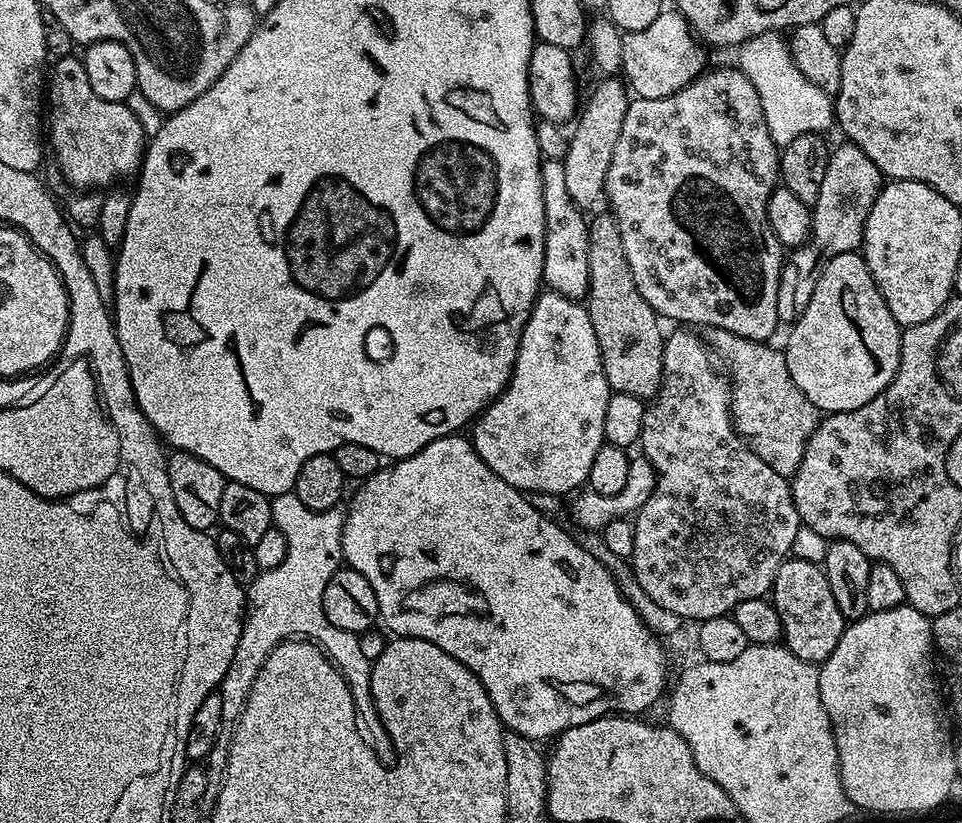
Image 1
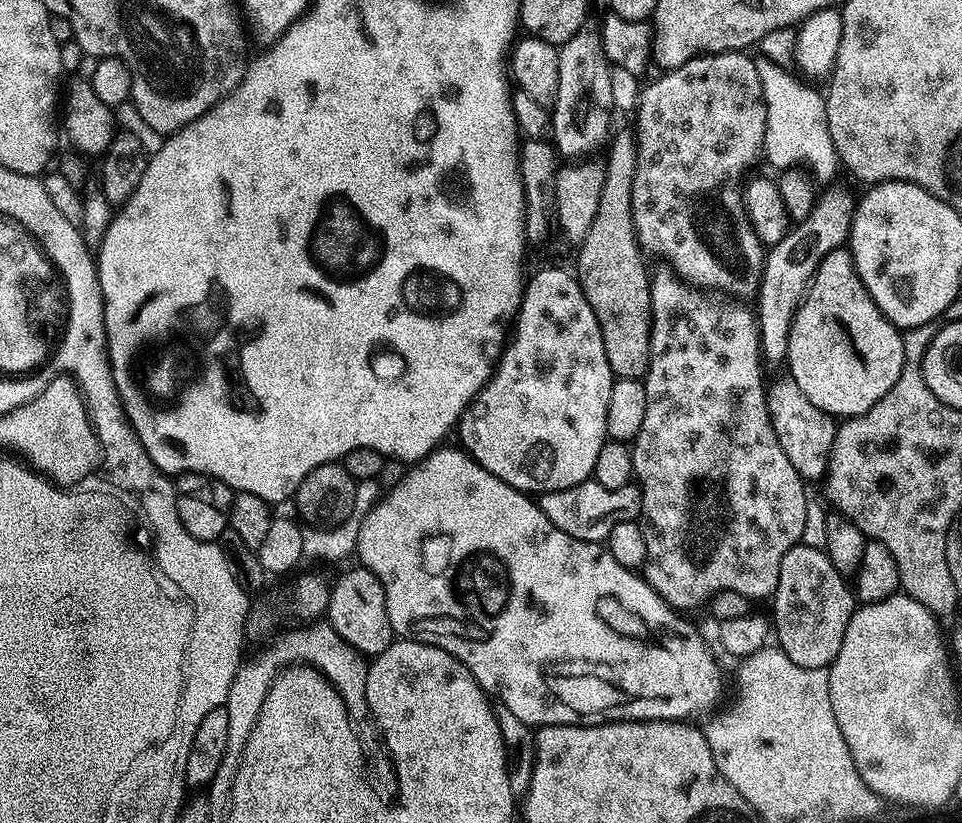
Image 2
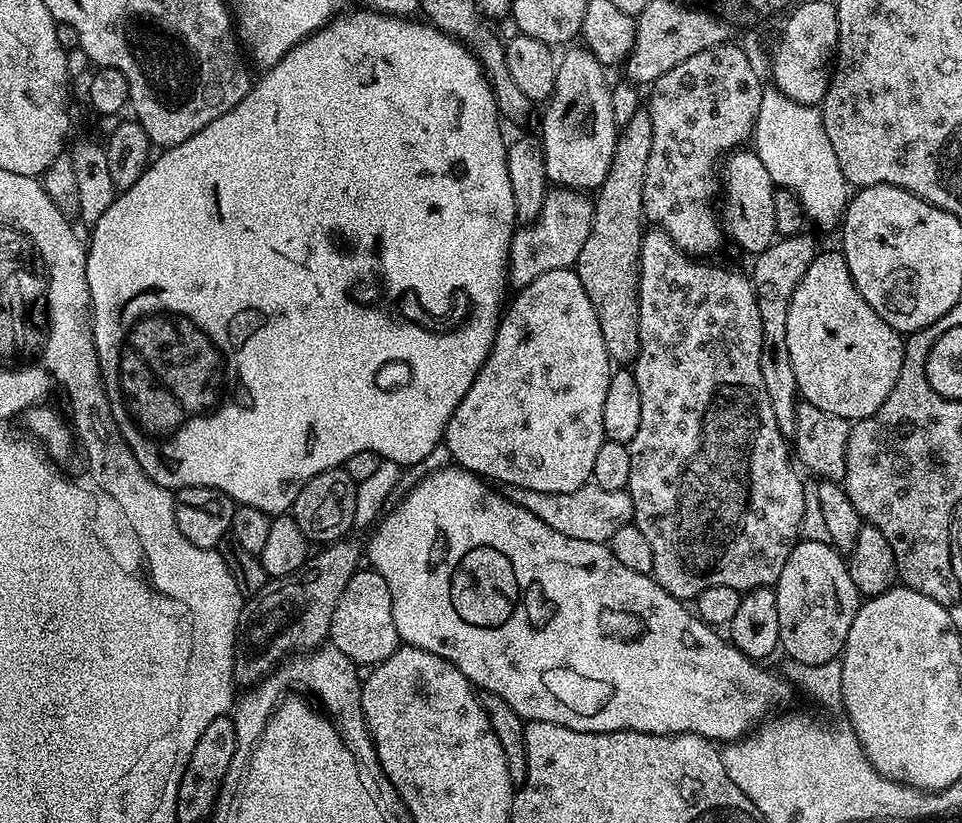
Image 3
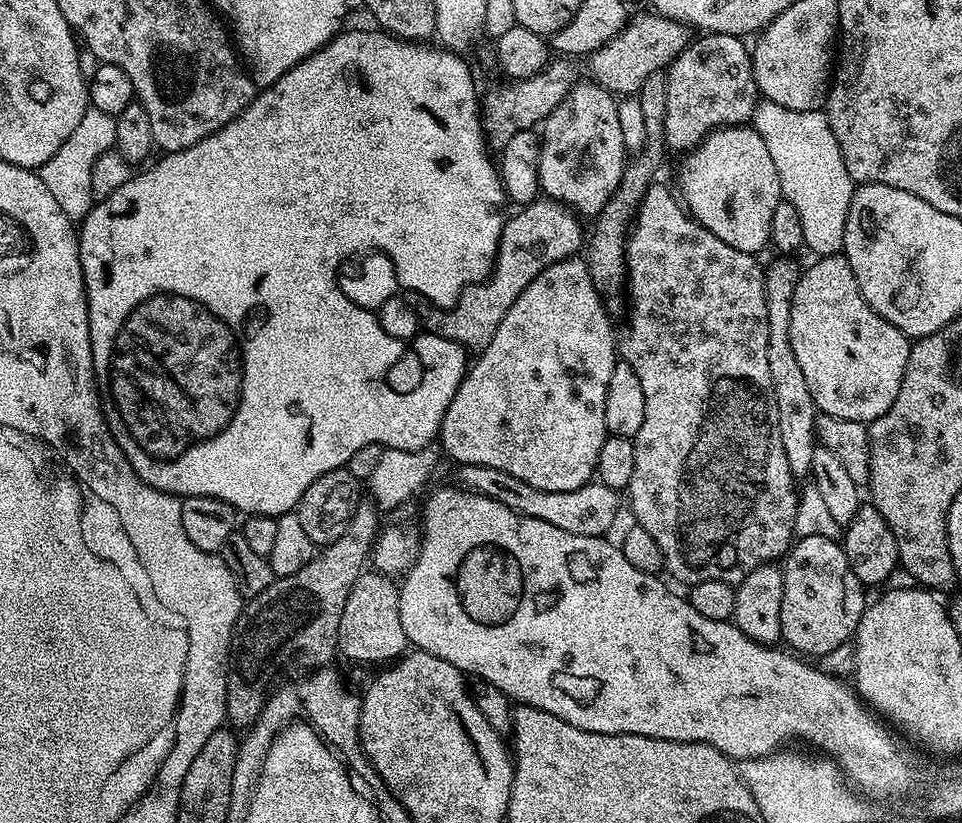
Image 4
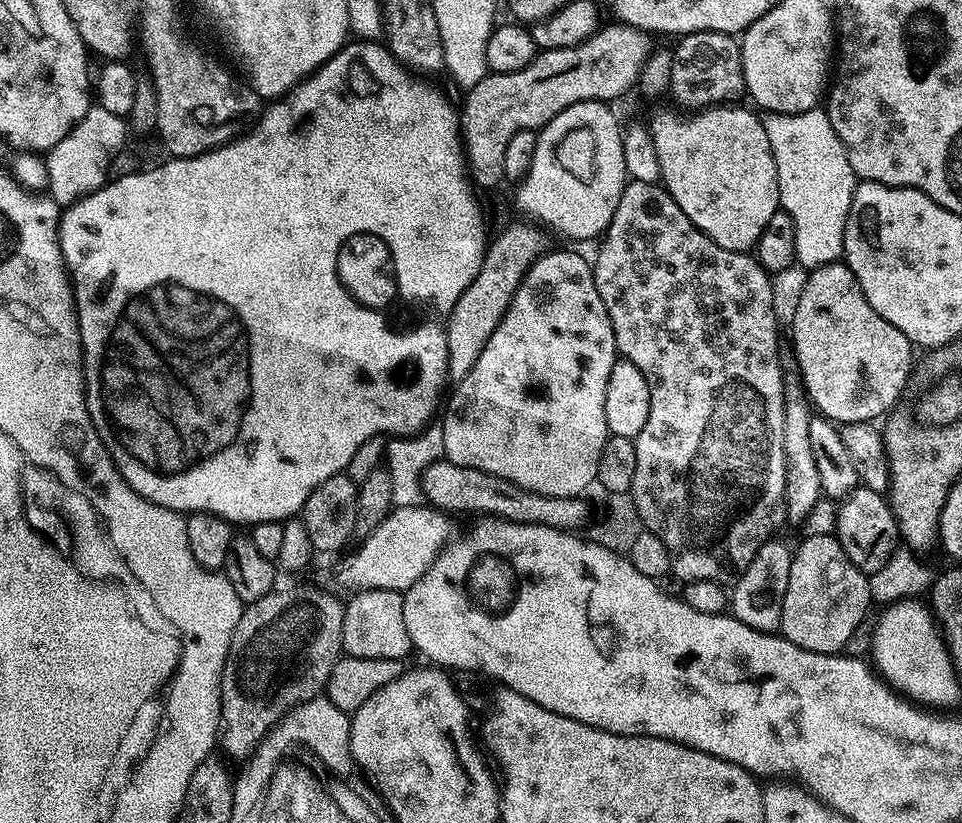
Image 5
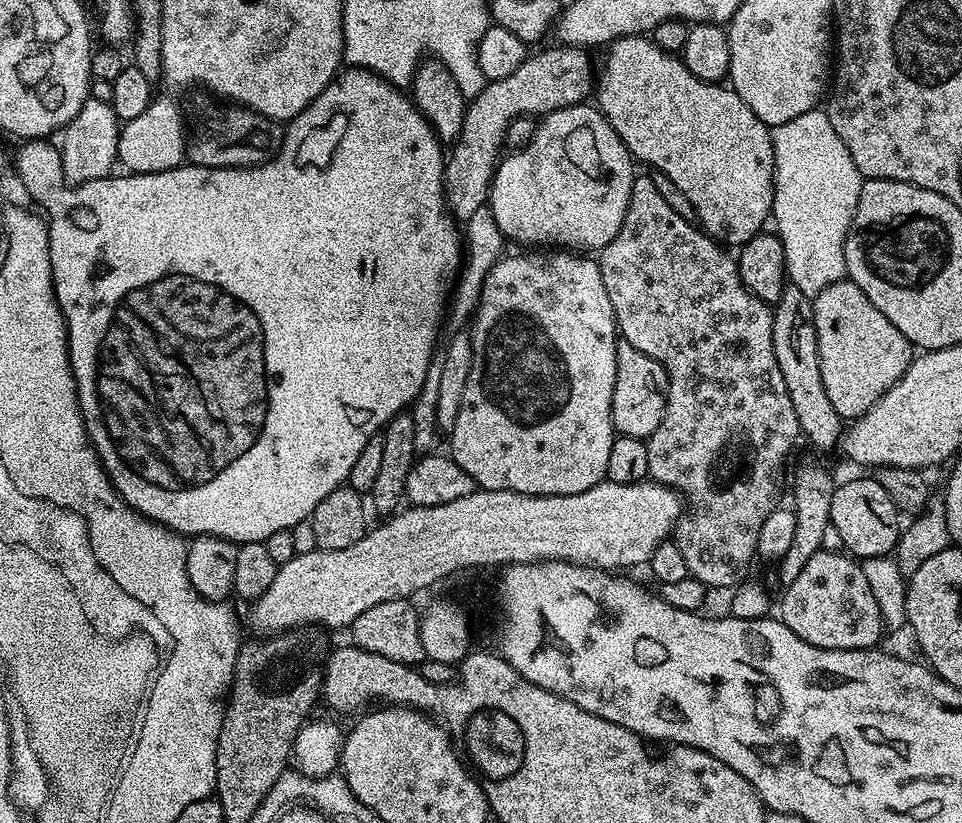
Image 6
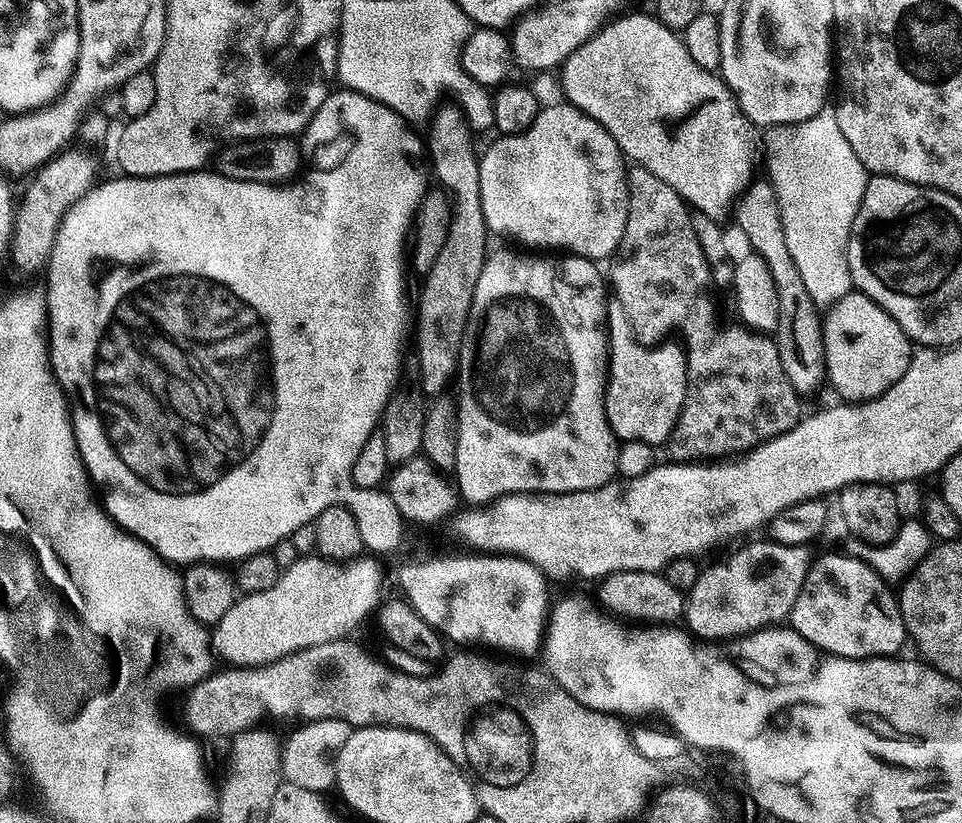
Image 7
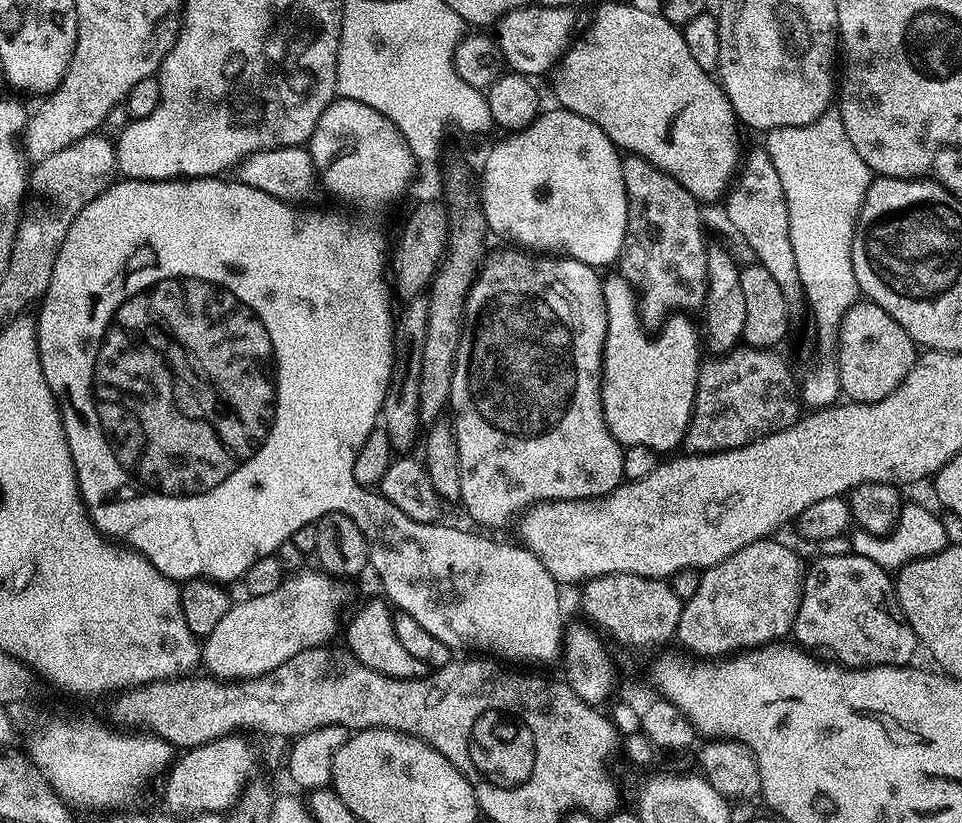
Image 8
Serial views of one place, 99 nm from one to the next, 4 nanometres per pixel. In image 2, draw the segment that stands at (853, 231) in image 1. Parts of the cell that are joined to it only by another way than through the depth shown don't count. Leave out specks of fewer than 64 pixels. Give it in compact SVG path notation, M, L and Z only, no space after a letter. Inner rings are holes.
M833 183L816 197L814 210L805 220L789 227L782 242L771 245L764 257L764 278L760 281L758 299L755 301L754 315L758 321L760 333L760 351L768 361L788 359L788 335L796 309L800 307L804 293L808 290L822 258L836 248L845 247L852 235L852 219L856 213L857 193L842 185ZM760 300L760 301L759 301Z

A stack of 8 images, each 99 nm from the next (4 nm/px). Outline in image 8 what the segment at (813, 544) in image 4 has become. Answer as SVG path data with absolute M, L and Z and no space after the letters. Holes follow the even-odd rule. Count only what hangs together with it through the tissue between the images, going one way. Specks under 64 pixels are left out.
M831 555L807 565L804 587L800 589L800 605L794 629L795 643L805 650L825 652L820 654L845 668L877 668L878 666L898 668L911 665L916 648L918 652L918 641L898 602L896 586L889 569L870 562L870 558L865 556Z

